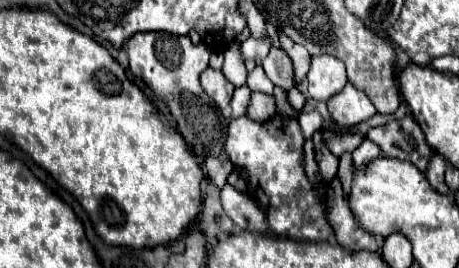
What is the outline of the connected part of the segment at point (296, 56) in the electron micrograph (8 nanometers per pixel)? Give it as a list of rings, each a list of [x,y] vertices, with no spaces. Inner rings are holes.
[[[281,34],[279,40],[281,40],[283,52],[285,52],[285,54],[291,58],[291,62],[293,62],[293,68],[295,68],[295,84],[299,84],[299,82],[307,76],[307,72],[309,72],[311,54],[309,54],[303,46],[295,44],[287,34]]]

